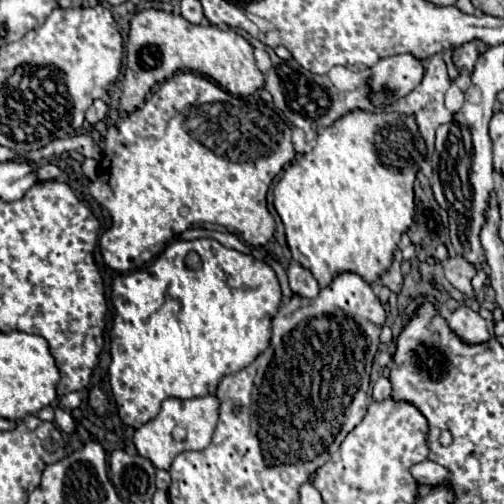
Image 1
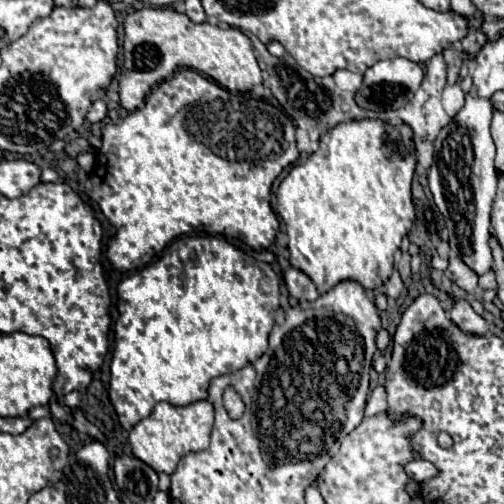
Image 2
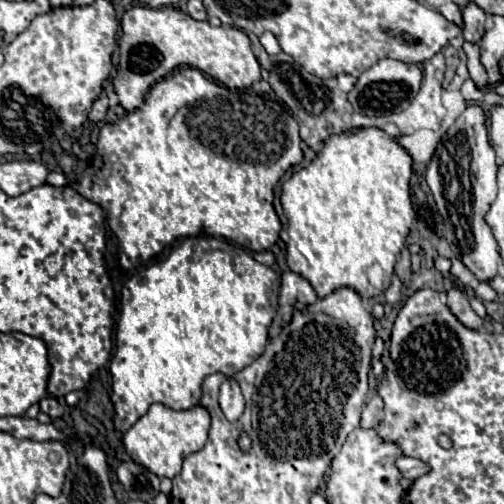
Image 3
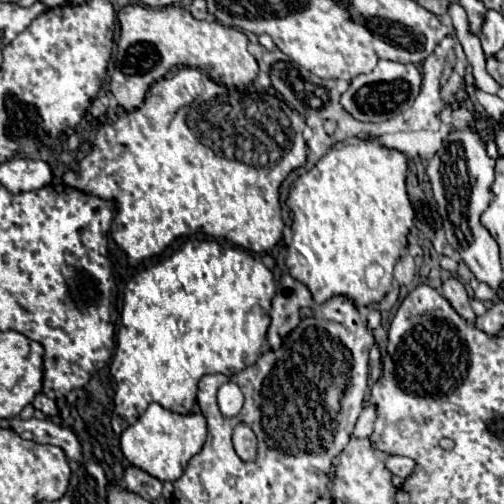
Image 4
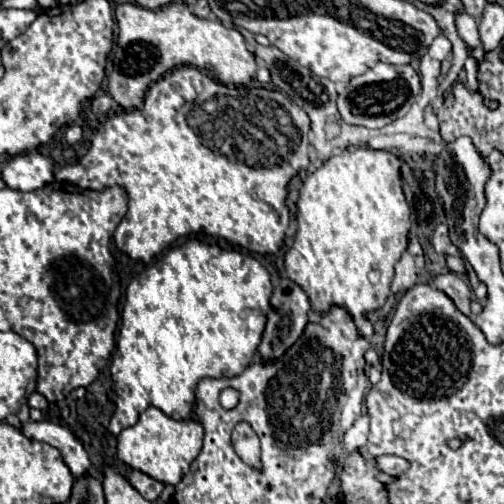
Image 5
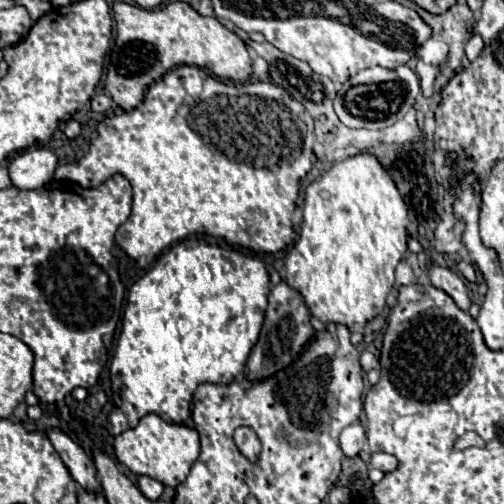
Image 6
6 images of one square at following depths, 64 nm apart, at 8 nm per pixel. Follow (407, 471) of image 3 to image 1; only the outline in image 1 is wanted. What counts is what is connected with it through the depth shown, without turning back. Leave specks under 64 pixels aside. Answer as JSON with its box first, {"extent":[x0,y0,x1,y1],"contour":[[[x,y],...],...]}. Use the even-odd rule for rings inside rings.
{"extent":[410,460,448,486],"contour":[[[424,460],[420,464],[414,464],[410,468],[410,474],[416,478],[418,484],[428,484],[428,486],[436,486],[436,484],[444,484],[448,472],[446,468],[442,468],[440,464],[436,462],[430,462],[430,460]]]}

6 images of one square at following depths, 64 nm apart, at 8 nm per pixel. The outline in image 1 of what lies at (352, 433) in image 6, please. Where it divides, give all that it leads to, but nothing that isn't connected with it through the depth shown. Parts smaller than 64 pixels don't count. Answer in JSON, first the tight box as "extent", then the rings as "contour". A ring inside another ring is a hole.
{"extent":[372,376,392,400],"contour":[[[382,376],[376,384],[374,384],[374,390],[372,390],[372,400],[386,400],[392,392],[392,386],[388,382],[386,376]]]}

